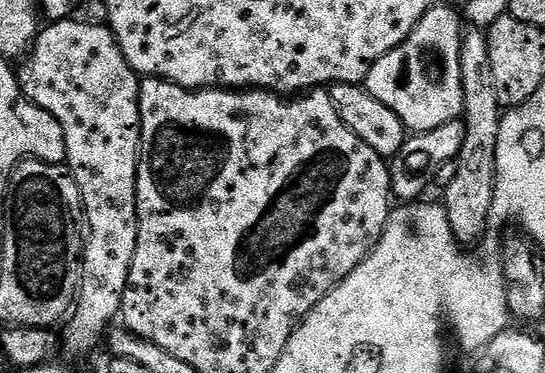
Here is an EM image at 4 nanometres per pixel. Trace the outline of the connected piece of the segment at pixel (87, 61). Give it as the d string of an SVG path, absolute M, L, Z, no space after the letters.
M68 17L48 22L40 30L39 36L35 39L35 45L29 54L22 60L18 68L19 90L30 103L36 103L41 109L45 109L61 125L65 133L65 149L67 150L66 166L69 168L71 176L77 181L77 189L83 198L83 210L85 212L85 242L83 244L83 257L81 260L81 278L77 284L77 302L66 320L61 331L61 343L71 355L87 355L99 342L104 342L105 336L112 330L111 322L120 318L123 309L123 298L125 289L129 281L129 269L133 265L133 253L137 253L137 229L139 228L139 218L137 217L137 169L139 168L139 148L143 146L141 141L141 109L139 108L139 85L140 76L135 74L135 70L125 61L125 53L119 48L119 42L115 40L114 33L110 26L99 21L84 21L82 18Z

